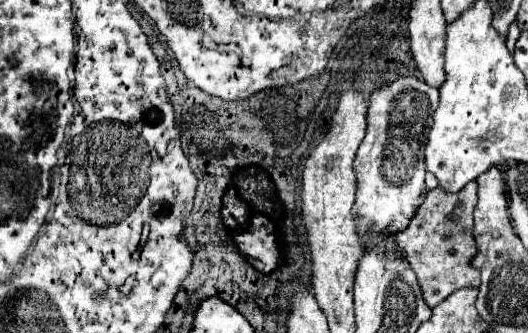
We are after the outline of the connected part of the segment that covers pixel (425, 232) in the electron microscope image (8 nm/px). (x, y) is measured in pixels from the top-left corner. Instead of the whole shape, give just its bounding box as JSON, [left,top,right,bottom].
[386,181,480,307]

